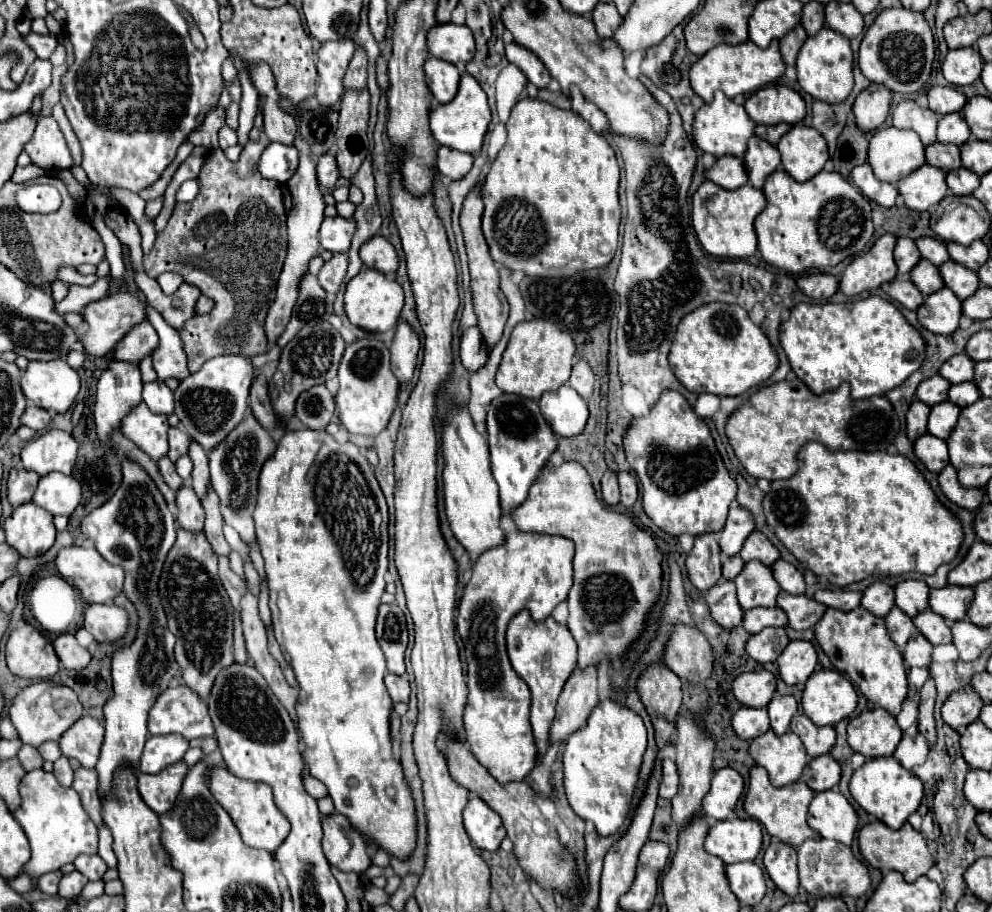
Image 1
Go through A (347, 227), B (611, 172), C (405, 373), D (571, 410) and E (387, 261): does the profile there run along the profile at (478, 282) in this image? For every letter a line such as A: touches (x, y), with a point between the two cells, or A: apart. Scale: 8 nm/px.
A: apart
B: touches (481, 227)
C: apart
D: apart
E: apart

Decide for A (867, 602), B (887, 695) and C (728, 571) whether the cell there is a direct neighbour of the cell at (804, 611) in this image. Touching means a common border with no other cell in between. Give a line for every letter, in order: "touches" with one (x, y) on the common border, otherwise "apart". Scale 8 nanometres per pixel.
A: apart
B: touches (821, 618)
C: apart

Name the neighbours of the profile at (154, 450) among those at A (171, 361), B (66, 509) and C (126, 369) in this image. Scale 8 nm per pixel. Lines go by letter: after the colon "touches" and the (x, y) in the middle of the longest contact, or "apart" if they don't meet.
A: apart
B: apart
C: touches (128, 412)

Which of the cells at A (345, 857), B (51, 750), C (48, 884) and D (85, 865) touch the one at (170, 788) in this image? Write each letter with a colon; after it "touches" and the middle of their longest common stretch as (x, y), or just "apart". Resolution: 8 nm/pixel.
A: apart
B: apart
C: apart
D: apart

